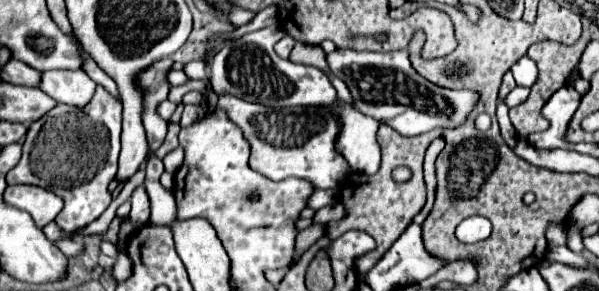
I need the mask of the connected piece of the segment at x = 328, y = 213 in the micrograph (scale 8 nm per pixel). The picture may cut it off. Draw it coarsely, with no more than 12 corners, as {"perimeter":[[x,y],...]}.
{"perimeter":[[341,203],[316,211],[313,224],[326,224],[345,215]]}

